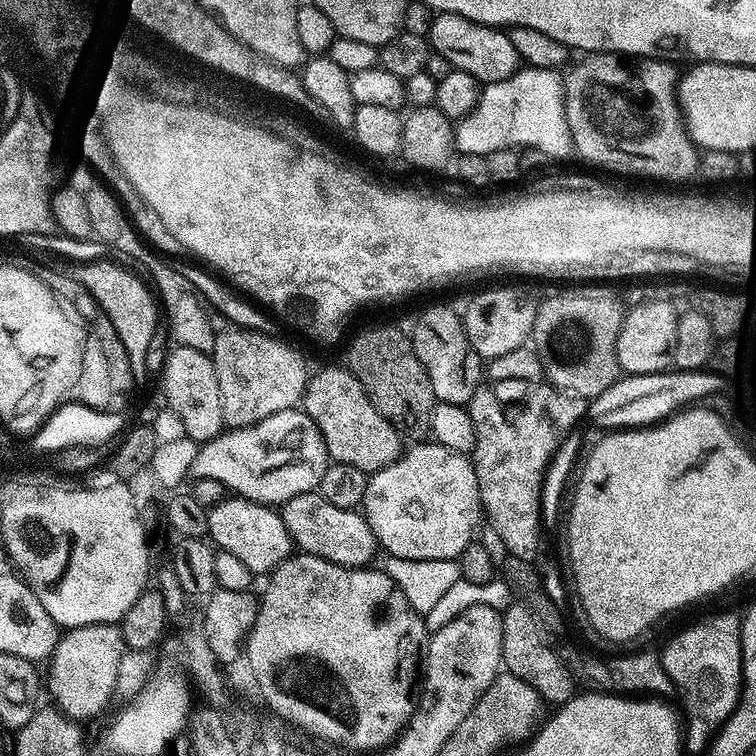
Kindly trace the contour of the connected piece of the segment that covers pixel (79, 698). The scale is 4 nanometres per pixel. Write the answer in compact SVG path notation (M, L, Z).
M91 624L90 626L78 626L77 628L69 628L61 635L60 641L56 643L56 648L52 651L50 657L50 665L52 669L49 670L48 676L50 678L50 686L57 701L57 707L67 714L70 719L83 720L82 718L90 718L100 713L109 702L110 698L115 695L118 674L120 673L120 663L125 654L124 639L120 633L119 627L116 624Z

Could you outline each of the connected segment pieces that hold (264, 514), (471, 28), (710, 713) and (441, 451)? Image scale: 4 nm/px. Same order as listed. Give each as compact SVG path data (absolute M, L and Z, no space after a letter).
M225 498L208 509L208 536L219 551L234 554L234 558L241 560L253 574L271 573L294 552L292 539L279 511L243 498Z
M453 12L433 15L427 37L435 55L444 56L455 71L470 74L481 85L510 78L522 64L520 52L514 50L514 42L510 42L507 31L491 24L475 24L470 18Z
M724 612L721 616L712 616L709 620L700 620L697 624L692 624L689 626L685 632L680 632L676 637L673 638L672 641L669 642L668 645L664 648L664 664L662 664L662 671L668 674L673 680L675 687L677 689L682 690L684 686L692 686L694 685L694 711L692 711L688 716L688 726L686 728L686 734L688 736L686 742L684 741L685 751L688 751L696 754L698 752L703 753L712 742L713 738L719 733L720 728L723 727L725 721L732 716L733 710L736 708L736 705L739 703L740 694L743 691L743 679L744 679L744 655L742 654L742 650L740 649L740 625L742 623L741 617L731 616L730 613Z
M416 442L413 444L416 445L414 445L409 452L407 449L407 451L401 455L400 459L394 461L390 466L386 466L382 470L371 473L371 475L367 477L362 503L362 515L365 522L370 526L370 530L374 534L377 545L389 556L397 556L403 560L456 560L462 554L462 550L466 550L466 546L473 543L474 537L478 532L478 525L481 523L479 520L482 520L480 491L478 490L476 471L474 470L471 459L469 459L465 453L451 452L435 442Z

